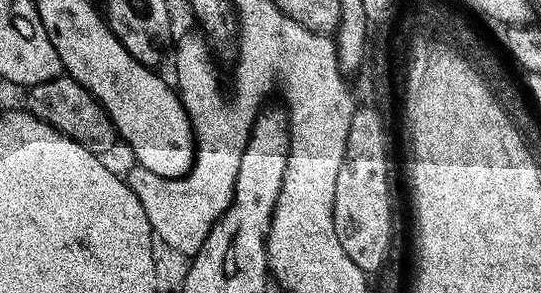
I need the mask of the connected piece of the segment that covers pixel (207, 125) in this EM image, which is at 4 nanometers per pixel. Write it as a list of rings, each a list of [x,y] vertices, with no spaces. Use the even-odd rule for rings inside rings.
[[[182,39],[177,41],[176,88],[194,122],[196,159],[193,172],[184,180],[162,180],[156,174],[141,170],[133,170],[124,176],[134,196],[140,198],[140,206],[144,206],[144,214],[148,214],[148,222],[155,237],[161,243],[163,240],[172,251],[180,252],[187,258],[193,258],[202,251],[210,231],[226,213],[244,150],[263,107],[258,100],[246,100],[246,84],[242,84],[242,104],[230,104],[227,93],[222,92],[221,82],[214,77],[210,55],[208,48],[190,48],[190,52],[186,52],[186,43]]]

